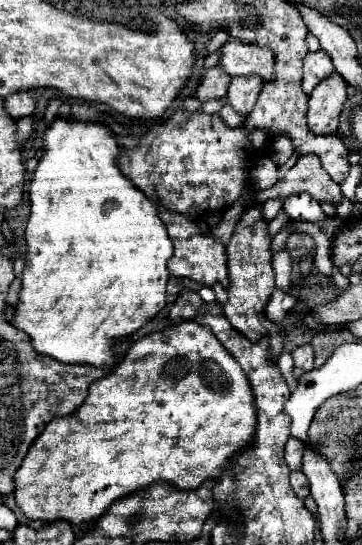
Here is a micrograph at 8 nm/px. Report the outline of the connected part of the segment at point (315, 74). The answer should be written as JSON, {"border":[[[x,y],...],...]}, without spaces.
{"border":[[[316,51],[316,53],[306,53],[304,57],[304,79],[302,79],[302,89],[306,95],[312,93],[312,89],[330,73],[334,71],[332,59],[328,57],[326,51]]]}

